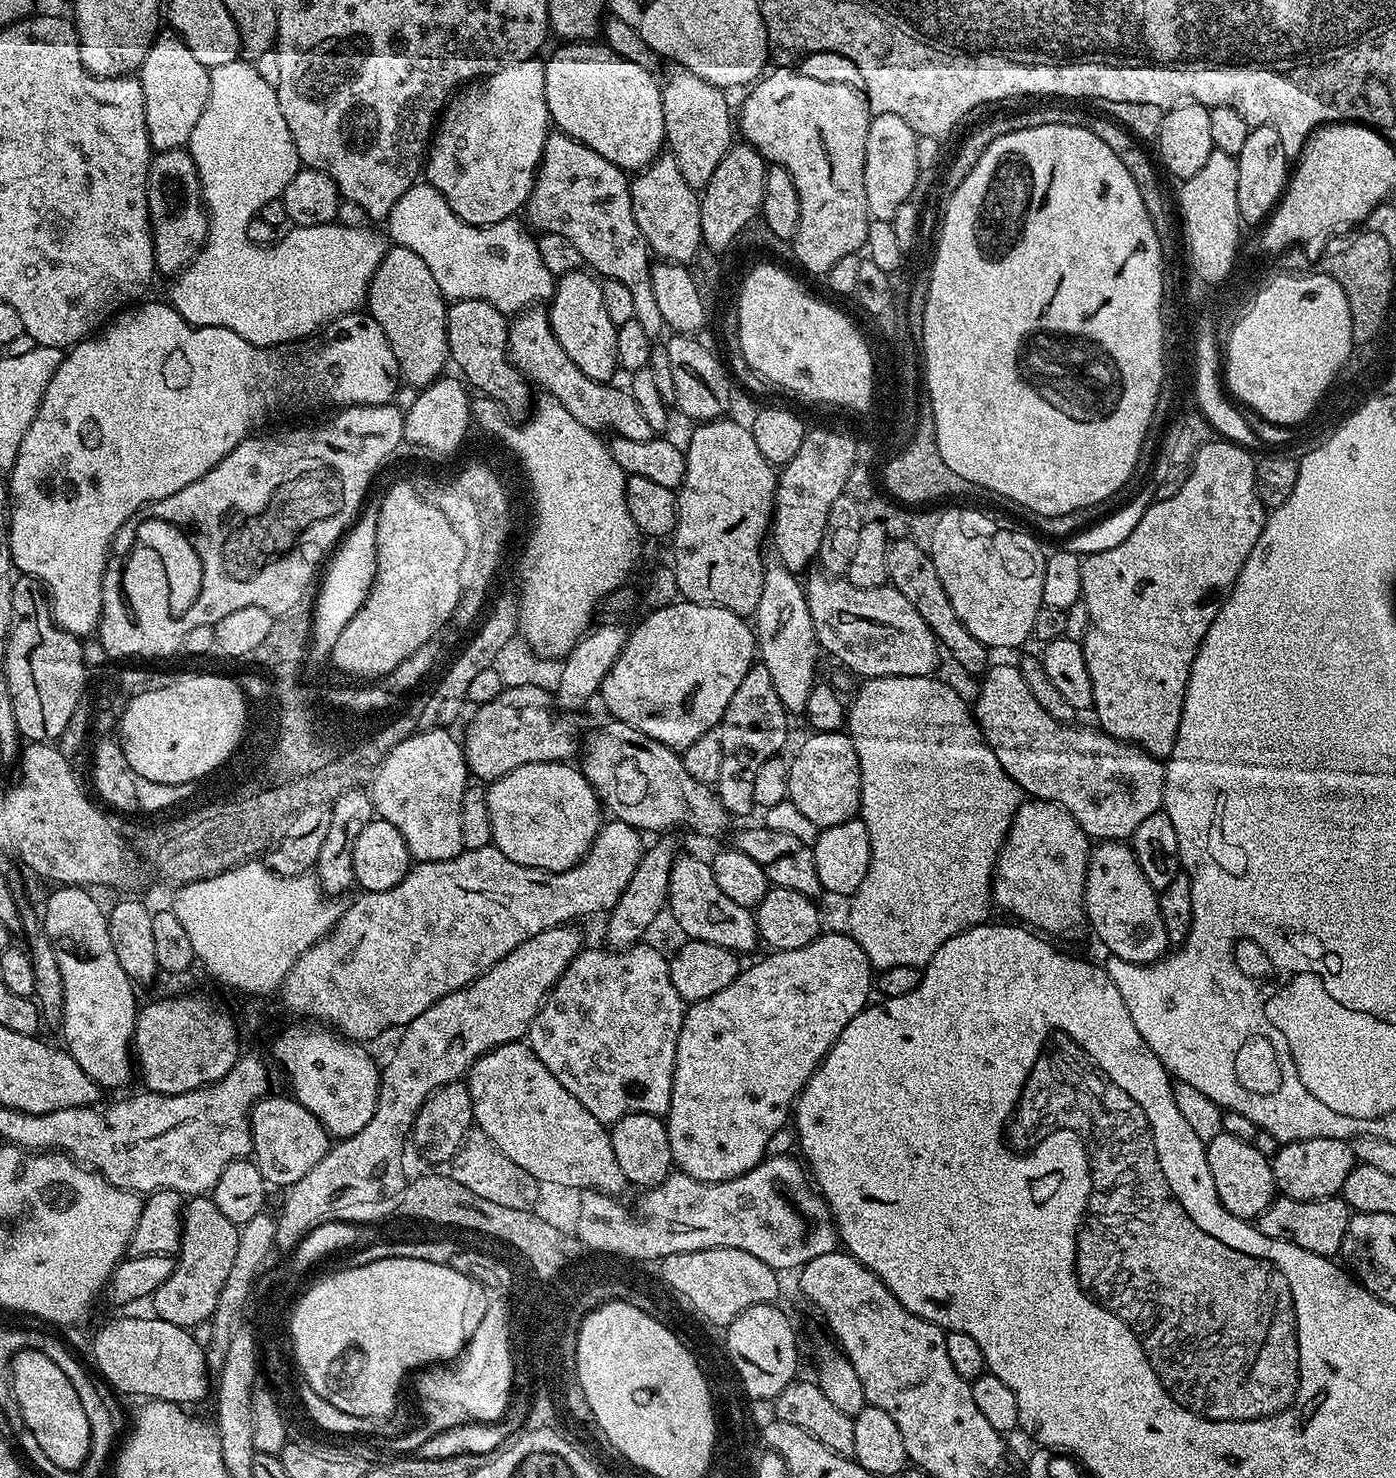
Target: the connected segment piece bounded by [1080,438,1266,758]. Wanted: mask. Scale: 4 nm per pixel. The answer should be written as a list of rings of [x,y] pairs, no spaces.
[[[1210,439],[1197,450],[1192,468],[1189,470],[1189,476],[1185,478],[1183,486],[1172,498],[1166,498],[1165,501],[1154,499],[1142,516],[1142,520],[1138,522],[1138,526],[1135,526],[1134,532],[1124,542],[1111,547],[1110,550],[1090,553],[1081,559],[1082,599],[1086,610],[1090,610],[1090,626],[1082,641],[1084,657],[1086,658],[1086,670],[1090,670],[1090,682],[1094,686],[1092,708],[1094,713],[1096,712],[1097,721],[1095,720],[1095,723],[1107,736],[1112,736],[1116,740],[1125,740],[1128,744],[1135,744],[1137,748],[1146,750],[1150,755],[1161,758],[1166,758],[1174,750],[1178,722],[1182,718],[1186,686],[1190,678],[1192,663],[1198,654],[1198,646],[1202,646],[1202,638],[1206,638],[1206,630],[1210,630],[1210,622],[1214,622],[1214,618],[1224,604],[1225,598],[1230,594],[1250,550],[1254,550],[1254,542],[1258,542],[1264,529],[1266,509],[1256,493],[1255,473],[1256,460],[1249,449],[1231,444],[1229,440]]]

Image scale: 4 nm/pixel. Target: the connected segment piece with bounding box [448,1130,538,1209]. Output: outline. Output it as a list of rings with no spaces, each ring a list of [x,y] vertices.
[[[479,1130],[469,1133],[463,1146],[453,1156],[448,1172],[456,1182],[473,1191],[478,1197],[508,1208],[529,1209],[537,1196],[538,1182],[520,1167],[515,1166],[514,1162],[506,1158],[493,1146],[490,1138]]]

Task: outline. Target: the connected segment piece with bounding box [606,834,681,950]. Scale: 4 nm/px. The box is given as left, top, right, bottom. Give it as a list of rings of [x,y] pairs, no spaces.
[[[672,834],[661,835],[659,838],[653,839],[656,841],[649,848],[647,845],[626,890],[622,890],[618,902],[607,913],[606,940],[609,949],[630,948],[634,944],[641,943],[647,937],[644,935],[647,934],[648,927],[659,918],[660,911],[662,913],[665,911],[672,863],[676,861],[677,855],[681,851],[679,842],[670,835]]]

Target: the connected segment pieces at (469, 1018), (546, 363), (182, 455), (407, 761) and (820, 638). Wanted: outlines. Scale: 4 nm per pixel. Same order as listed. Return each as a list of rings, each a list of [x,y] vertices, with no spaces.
[[[571,923],[562,924],[559,928],[551,928],[550,930],[542,930],[542,934],[534,934],[534,938],[530,938],[526,942],[522,942],[522,946],[514,946],[514,950],[510,950],[510,954],[506,954],[506,958],[502,958],[497,962],[494,966],[490,966],[490,970],[488,972],[484,972],[479,976],[474,982],[470,982],[467,986],[465,986],[462,990],[454,990],[454,994],[446,994],[446,998],[438,998],[438,1002],[434,1002],[434,1006],[430,1006],[426,1010],[422,1010],[422,1014],[418,1014],[418,1018],[414,1018],[409,1022],[409,1024],[404,1025],[402,1031],[399,1033],[400,1041],[396,1044],[396,1049],[392,1052],[392,1057],[388,1060],[388,1065],[383,1065],[380,1068],[380,1093],[378,1094],[378,1102],[376,1103],[376,1109],[374,1110],[374,1118],[370,1118],[370,1122],[366,1122],[366,1126],[362,1126],[362,1130],[358,1130],[358,1134],[354,1134],[353,1136],[345,1136],[339,1142],[333,1143],[331,1147],[329,1147],[328,1152],[322,1158],[322,1162],[318,1162],[318,1166],[314,1166],[314,1170],[310,1170],[310,1174],[306,1174],[302,1178],[298,1178],[298,1182],[294,1182],[285,1192],[288,1192],[284,1196],[284,1205],[280,1208],[280,1216],[277,1215],[275,1217],[276,1222],[276,1248],[282,1250],[282,1248],[287,1248],[287,1250],[293,1250],[298,1247],[299,1243],[302,1242],[304,1236],[310,1234],[315,1227],[319,1226],[322,1223],[332,1223],[335,1220],[343,1220],[343,1221],[357,1221],[357,1222],[379,1222],[378,1220],[382,1219],[383,1216],[388,1216],[391,1212],[395,1213],[400,1206],[400,1199],[402,1198],[402,1190],[404,1189],[404,1185],[406,1183],[406,1175],[404,1176],[404,1140],[406,1144],[406,1137],[411,1133],[412,1123],[416,1120],[416,1115],[418,1114],[418,1110],[422,1106],[422,1102],[426,1102],[426,1098],[434,1091],[438,1090],[442,1086],[446,1086],[447,1084],[455,1084],[461,1078],[467,1077],[469,1068],[472,1067],[473,1062],[477,1060],[480,1056],[486,1055],[491,1048],[497,1048],[498,1046],[502,1046],[503,1044],[515,1044],[517,1042],[523,1041],[528,1034],[528,1027],[530,1026],[530,1022],[534,1022],[534,1018],[538,1014],[538,1010],[540,1009],[541,1003],[546,997],[548,997],[548,992],[551,988],[556,985],[558,982],[558,978],[564,973],[566,970],[566,966],[570,966],[570,962],[574,957],[577,956],[578,953],[582,951],[582,943],[580,944],[580,932],[576,929],[576,926],[573,926]]]
[[[529,306],[511,317],[508,326],[508,359],[533,385],[541,384],[544,387],[541,389],[547,395],[566,406],[567,412],[592,432],[630,438],[630,442],[653,439],[650,422],[646,422],[642,410],[638,410],[638,402],[634,402],[631,391],[624,389],[623,392],[620,388],[612,388],[611,383],[594,382],[586,378],[586,374],[582,374],[582,370],[574,366],[574,362],[570,362],[566,350],[562,350],[558,338],[554,336],[548,313],[543,307]]]
[[[152,300],[152,301],[150,301],[150,302],[149,302],[149,304],[144,304],[144,303],[145,303],[145,302],[140,302],[140,303],[137,303],[137,304],[136,304],[136,305],[135,305],[135,306],[128,306],[128,307],[125,307],[125,308],[124,308],[124,309],[123,309],[123,310],[121,310],[121,311],[119,311],[119,312],[117,312],[117,313],[115,313],[115,315],[113,315],[113,316],[112,316],[112,317],[111,317],[111,319],[109,319],[109,320],[108,320],[108,321],[107,321],[107,323],[105,323],[105,324],[104,324],[104,325],[103,325],[103,327],[101,327],[101,328],[100,328],[100,329],[99,329],[99,331],[97,331],[97,332],[96,332],[96,333],[95,333],[95,334],[92,334],[92,335],[89,335],[89,336],[88,336],[88,337],[87,337],[87,338],[85,338],[85,339],[83,339],[83,340],[81,340],[81,341],[80,341],[80,343],[78,343],[78,344],[73,344],[73,345],[72,345],[72,347],[71,347],[71,348],[69,348],[69,349],[67,349],[67,351],[65,351],[65,352],[64,352],[64,361],[62,361],[62,363],[61,363],[61,364],[60,364],[60,365],[59,365],[59,366],[58,366],[58,370],[54,370],[54,378],[50,378],[50,386],[46,386],[46,394],[45,394],[45,395],[44,395],[44,397],[43,397],[43,398],[42,398],[42,402],[41,402],[41,403],[40,403],[40,405],[39,405],[39,406],[38,406],[38,414],[37,414],[37,415],[36,415],[36,417],[35,417],[35,418],[34,418],[34,422],[30,422],[30,430],[26,430],[26,438],[22,438],[22,447],[20,447],[20,448],[19,448],[19,450],[18,450],[18,458],[17,458],[17,459],[16,459],[16,461],[15,461],[15,462],[14,462],[14,466],[13,466],[13,467],[12,467],[12,469],[11,469],[11,470],[10,470],[10,475],[9,475],[9,476],[8,476],[8,477],[7,477],[7,481],[8,481],[8,499],[9,499],[9,501],[10,501],[10,515],[9,515],[9,517],[8,517],[8,541],[9,541],[9,542],[10,542],[10,550],[11,550],[11,551],[12,551],[12,567],[13,567],[13,569],[15,569],[15,571],[16,571],[16,572],[17,572],[17,573],[20,573],[20,574],[23,574],[23,575],[25,575],[25,576],[32,576],[32,577],[34,577],[34,578],[35,578],[35,580],[39,580],[39,581],[40,581],[40,583],[41,583],[41,585],[43,585],[43,587],[44,587],[44,588],[45,588],[45,589],[46,589],[46,592],[47,592],[47,595],[48,595],[48,596],[49,596],[49,597],[50,597],[50,611],[51,611],[51,614],[52,614],[52,619],[53,619],[53,621],[54,621],[54,622],[55,622],[55,623],[56,623],[56,625],[58,625],[58,626],[59,626],[59,628],[64,628],[64,629],[65,629],[65,630],[66,630],[66,631],[68,631],[68,632],[69,632],[69,634],[71,634],[71,636],[75,636],[75,637],[77,637],[77,638],[88,638],[88,637],[91,637],[91,636],[92,636],[92,635],[93,635],[93,633],[95,633],[95,632],[96,632],[96,631],[97,631],[97,629],[99,629],[99,626],[100,626],[100,615],[102,615],[102,578],[103,578],[103,577],[104,577],[104,571],[105,571],[105,570],[106,570],[106,566],[107,566],[107,565],[108,565],[108,554],[109,554],[109,551],[110,551],[110,549],[111,549],[111,546],[112,546],[112,540],[113,540],[113,538],[114,538],[114,537],[115,537],[115,536],[116,536],[116,532],[117,532],[117,531],[118,531],[118,530],[119,530],[119,529],[120,529],[120,528],[121,528],[121,527],[122,527],[122,525],[124,525],[124,524],[125,524],[125,523],[126,523],[126,521],[128,521],[128,519],[130,519],[130,517],[131,517],[131,516],[132,516],[132,515],[133,515],[133,514],[134,514],[134,513],[135,513],[135,512],[139,512],[139,511],[140,511],[140,509],[141,509],[141,508],[143,508],[143,507],[145,507],[145,506],[147,506],[147,505],[149,505],[149,504],[153,504],[153,503],[154,503],[154,501],[155,501],[155,500],[161,500],[161,499],[162,499],[162,498],[170,498],[170,494],[178,494],[178,490],[182,490],[182,489],[183,489],[183,488],[185,488],[185,487],[186,487],[186,486],[190,486],[190,482],[198,482],[198,478],[202,478],[202,474],[206,474],[206,473],[207,473],[207,472],[209,472],[209,471],[210,471],[210,470],[214,470],[214,466],[218,466],[218,462],[222,462],[222,458],[226,458],[226,454],[230,454],[230,450],[234,450],[234,446],[238,446],[238,445],[239,445],[239,444],[240,444],[240,443],[242,443],[242,441],[243,441],[243,440],[247,440],[247,439],[248,439],[248,437],[249,437],[249,436],[251,436],[251,435],[253,435],[253,433],[255,433],[255,432],[256,432],[256,431],[257,431],[257,429],[259,429],[259,428],[256,428],[256,427],[258,427],[258,426],[259,426],[259,424],[260,424],[260,423],[262,423],[262,422],[263,422],[263,420],[264,420],[264,419],[266,419],[266,418],[267,418],[267,416],[268,416],[268,415],[270,415],[270,414],[271,414],[271,412],[272,412],[272,411],[274,411],[274,410],[275,410],[275,408],[284,408],[284,407],[286,407],[286,406],[287,406],[287,404],[304,404],[304,403],[308,403],[308,404],[333,404],[333,406],[334,406],[334,407],[333,407],[333,409],[336,409],[336,410],[339,410],[339,409],[341,409],[341,408],[353,408],[353,407],[354,407],[354,406],[378,406],[378,405],[379,405],[379,404],[391,404],[391,403],[393,403],[393,400],[394,400],[394,398],[395,398],[395,392],[396,392],[396,390],[397,390],[397,389],[398,389],[398,388],[400,388],[400,386],[401,386],[401,384],[402,384],[402,377],[401,377],[401,375],[400,375],[400,363],[399,363],[399,362],[398,362],[398,358],[394,358],[394,350],[390,350],[390,342],[389,342],[389,341],[388,341],[388,339],[387,339],[387,338],[386,338],[386,330],[382,330],[382,326],[378,326],[378,322],[374,322],[374,318],[373,318],[373,317],[372,317],[372,316],[370,316],[370,315],[368,315],[368,313],[367,313],[367,311],[364,311],[364,310],[357,310],[357,311],[354,311],[354,312],[348,312],[348,313],[346,313],[346,315],[345,315],[345,316],[340,316],[340,317],[338,317],[338,318],[337,318],[337,319],[336,319],[336,320],[333,320],[333,321],[332,321],[332,323],[330,323],[330,324],[326,324],[326,325],[324,325],[324,327],[323,327],[323,329],[322,329],[322,331],[321,331],[321,332],[320,332],[320,333],[319,333],[319,334],[316,334],[316,335],[313,335],[313,336],[312,336],[312,337],[311,337],[311,338],[305,338],[305,339],[303,339],[303,340],[301,340],[301,341],[299,341],[299,342],[293,342],[293,343],[290,343],[290,344],[286,344],[286,345],[283,345],[283,346],[277,346],[277,347],[274,347],[274,348],[259,348],[259,347],[258,347],[258,346],[254,346],[254,345],[253,345],[253,344],[251,344],[251,343],[250,343],[250,342],[246,342],[246,338],[238,338],[238,334],[234,334],[234,330],[226,330],[226,329],[225,329],[225,328],[219,328],[219,327],[218,327],[218,326],[206,326],[206,327],[205,327],[205,328],[196,328],[196,327],[195,327],[195,326],[194,326],[194,325],[192,325],[192,324],[187,324],[187,322],[186,322],[186,321],[185,321],[185,320],[184,320],[184,319],[183,319],[183,318],[182,318],[182,314],[178,314],[178,310],[177,310],[177,309],[176,309],[176,308],[174,308],[174,307],[172,307],[172,305],[171,305],[171,303],[168,303],[168,302],[163,302],[163,303],[164,303],[164,304],[159,304],[159,302],[158,302],[158,301],[156,301],[156,300]]]
[[[442,728],[415,731],[386,754],[370,781],[375,815],[390,822],[390,826],[398,826],[398,834],[402,834],[406,842],[408,855],[416,862],[442,862],[465,851],[462,842],[462,794],[470,783],[470,773],[464,761],[461,741],[457,737],[455,740],[450,733]]]
[[[809,571],[804,593],[814,622],[816,643],[859,678],[873,676],[932,676],[942,649],[910,598],[885,582],[877,588],[859,588],[847,578]]]

